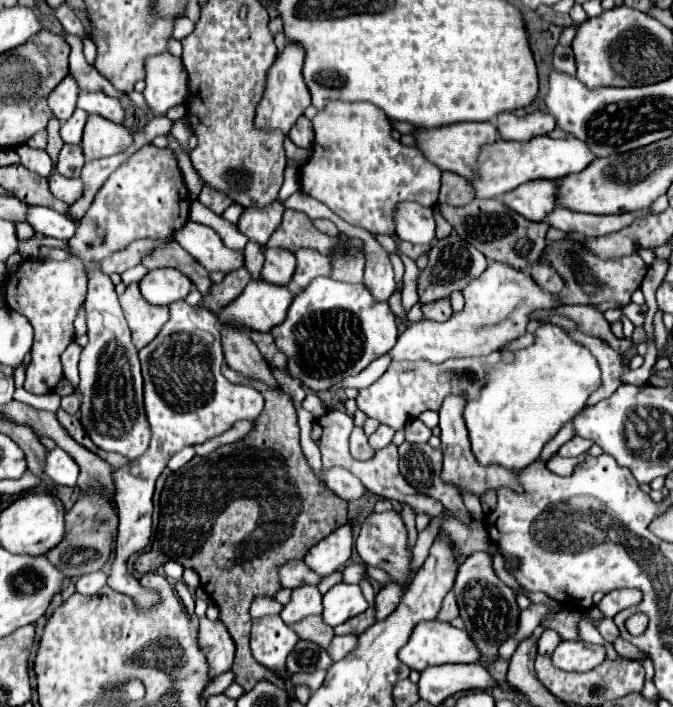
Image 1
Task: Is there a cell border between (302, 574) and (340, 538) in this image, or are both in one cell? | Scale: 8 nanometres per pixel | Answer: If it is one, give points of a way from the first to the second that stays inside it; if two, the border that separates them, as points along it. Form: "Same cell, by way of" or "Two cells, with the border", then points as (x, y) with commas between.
Two cells, with the border (303, 560), (307, 564), (307, 567), (310, 567), (315, 573), (320, 574), (320, 576), (324, 578)

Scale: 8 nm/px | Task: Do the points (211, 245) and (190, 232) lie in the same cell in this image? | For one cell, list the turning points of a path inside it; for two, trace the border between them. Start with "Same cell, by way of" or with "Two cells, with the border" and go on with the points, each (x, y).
Same cell, by way of (199, 245)

